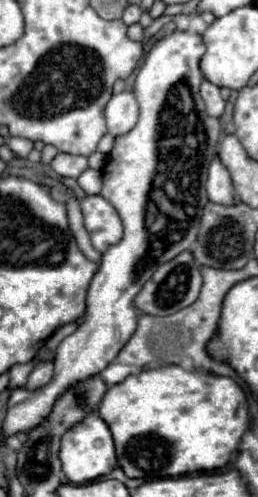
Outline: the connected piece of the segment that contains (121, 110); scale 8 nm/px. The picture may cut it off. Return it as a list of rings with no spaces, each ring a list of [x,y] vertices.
[[[122,91],[112,95],[112,99],[104,109],[104,115],[106,115],[108,133],[112,133],[114,137],[118,137],[120,133],[128,133],[128,129],[136,125],[136,117],[138,117],[138,103],[134,93]]]

